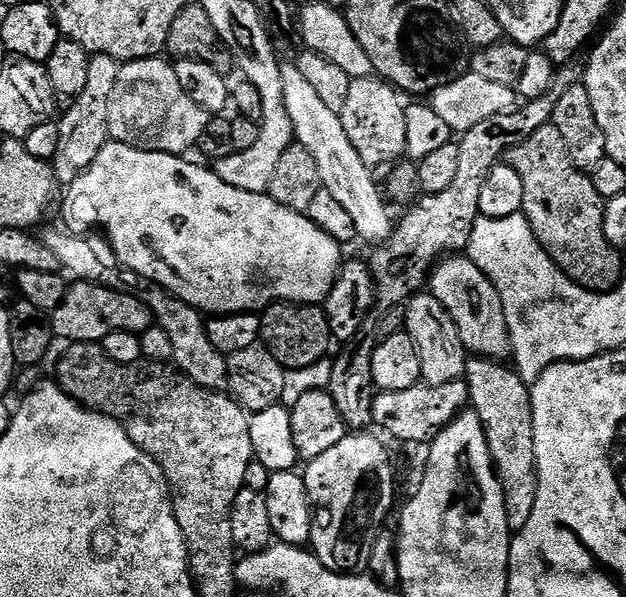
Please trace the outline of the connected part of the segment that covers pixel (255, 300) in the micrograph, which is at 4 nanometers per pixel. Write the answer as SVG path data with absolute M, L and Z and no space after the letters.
M108 142L104 149L95 157L89 170L83 173L73 183L68 184L69 196L65 199L65 223L64 226L73 233L88 232L88 227L106 227L109 230L109 239L113 242L112 254L118 264L126 272L134 271L141 275L142 280L152 281L163 290L169 291L175 297L179 297L187 305L191 305L204 313L211 315L230 315L240 311L260 312L262 309L270 307L273 303L311 303L314 305L324 304L325 298L331 293L333 282L337 279L337 273L341 269L343 262L342 244L335 242L319 225L315 225L309 220L308 214L287 209L287 205L279 205L268 193L247 193L243 189L235 189L235 185L227 185L219 178L216 170L200 167L197 163L188 163L188 158L180 155L168 155L158 151L144 151L138 147L132 147L126 143Z

